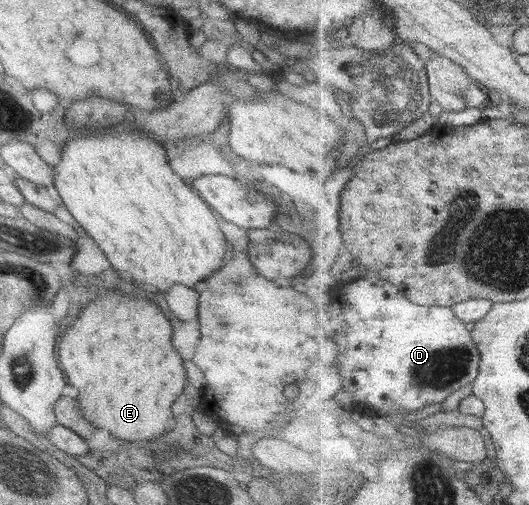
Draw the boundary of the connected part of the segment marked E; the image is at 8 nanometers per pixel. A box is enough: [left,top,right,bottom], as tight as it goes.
[58,294,186,444]

